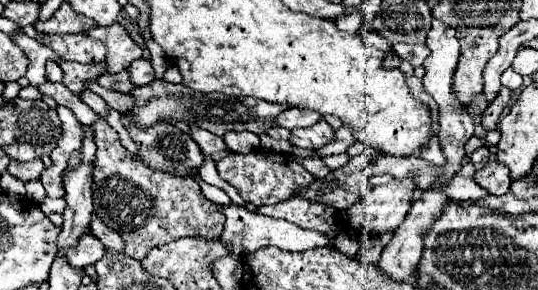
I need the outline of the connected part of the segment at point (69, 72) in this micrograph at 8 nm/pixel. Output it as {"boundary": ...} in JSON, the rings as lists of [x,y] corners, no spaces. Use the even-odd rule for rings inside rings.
{"boundary":[[[57,60],[57,64],[63,70],[63,84],[77,96],[81,98],[81,92],[87,88],[87,82],[95,82],[101,74],[107,72],[107,64],[77,64],[77,62],[65,62]]]}

